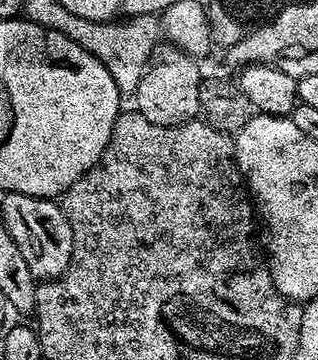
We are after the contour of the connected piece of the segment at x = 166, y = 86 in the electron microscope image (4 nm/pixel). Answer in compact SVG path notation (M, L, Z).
M169 41L159 42L154 48L152 57L144 69L144 77L140 77L140 85L133 92L136 109L152 125L180 125L190 119L199 118L201 112L200 85L204 78L204 71L198 65L193 55L187 51L181 51L179 47Z

